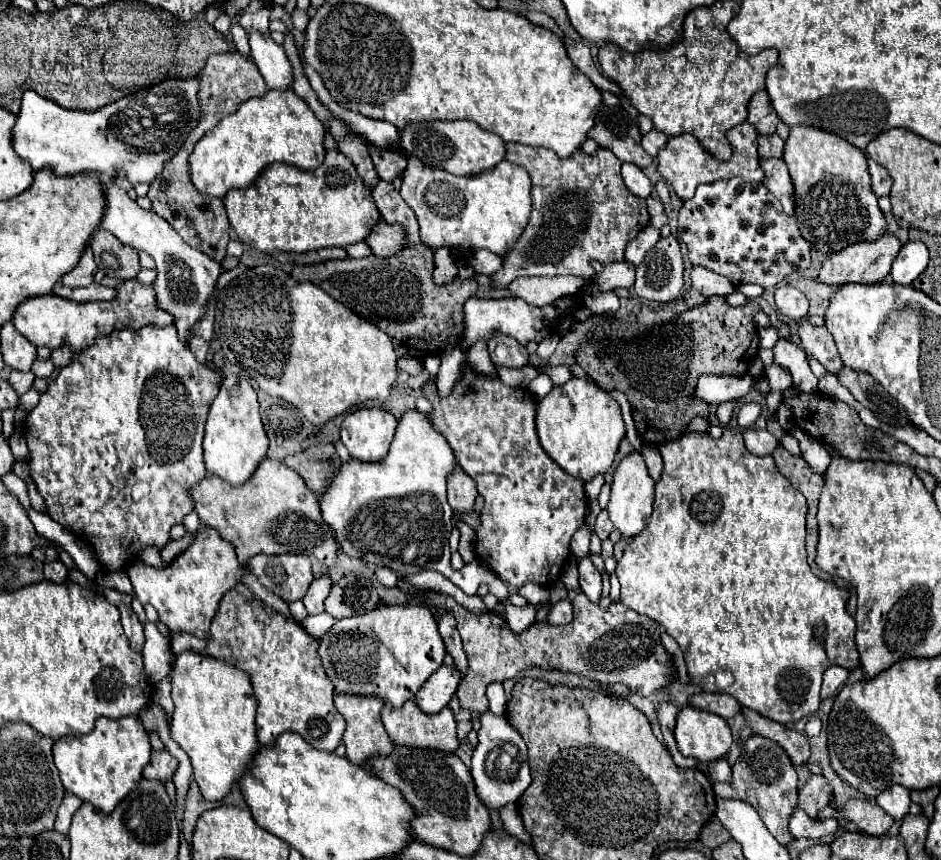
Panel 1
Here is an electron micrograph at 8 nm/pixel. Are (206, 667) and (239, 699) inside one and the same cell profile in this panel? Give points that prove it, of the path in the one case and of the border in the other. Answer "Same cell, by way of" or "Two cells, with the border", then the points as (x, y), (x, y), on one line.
Same cell, by way of (227, 677)

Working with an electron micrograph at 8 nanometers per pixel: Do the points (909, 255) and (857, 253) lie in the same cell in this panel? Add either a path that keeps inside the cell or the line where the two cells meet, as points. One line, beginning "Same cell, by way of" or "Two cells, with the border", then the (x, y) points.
Two cells, with the border (891, 274), (892, 264), (894, 263), (894, 260), (896, 259), (896, 256), (898, 255), (900, 248), (902, 248), (903, 246)

